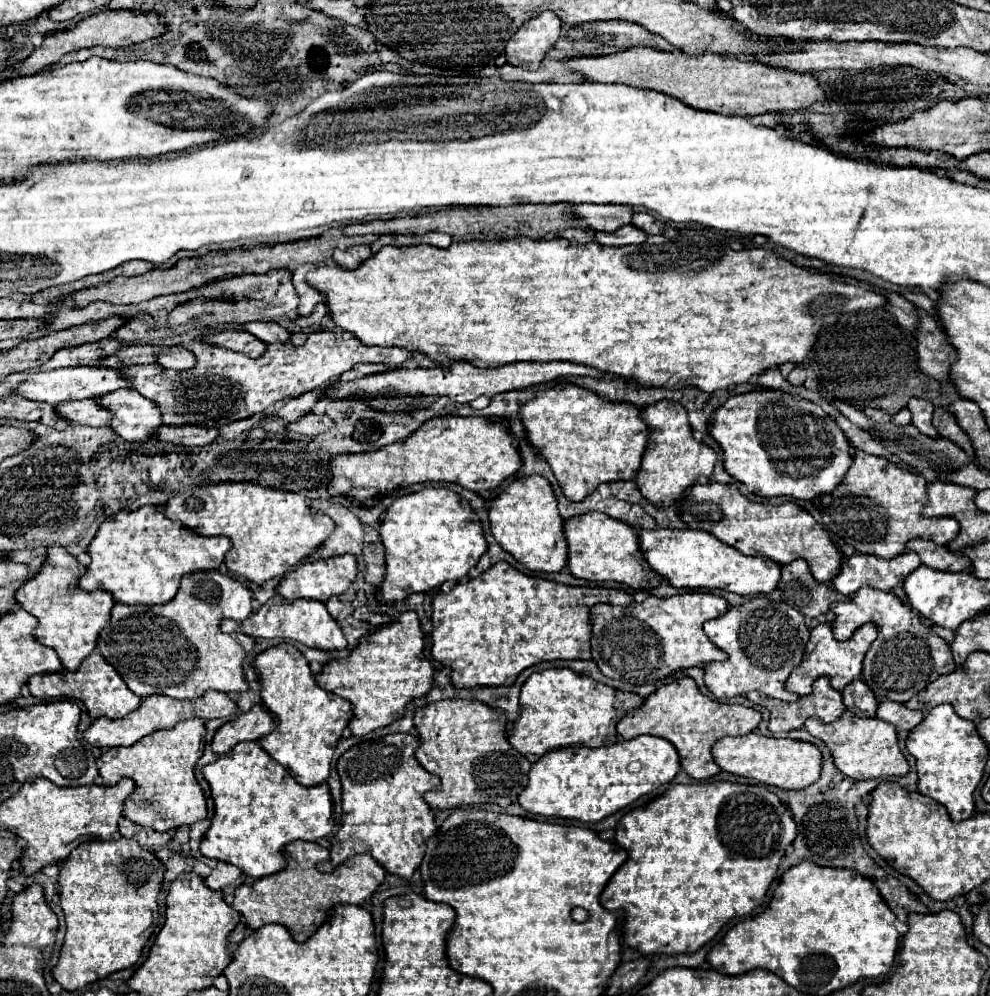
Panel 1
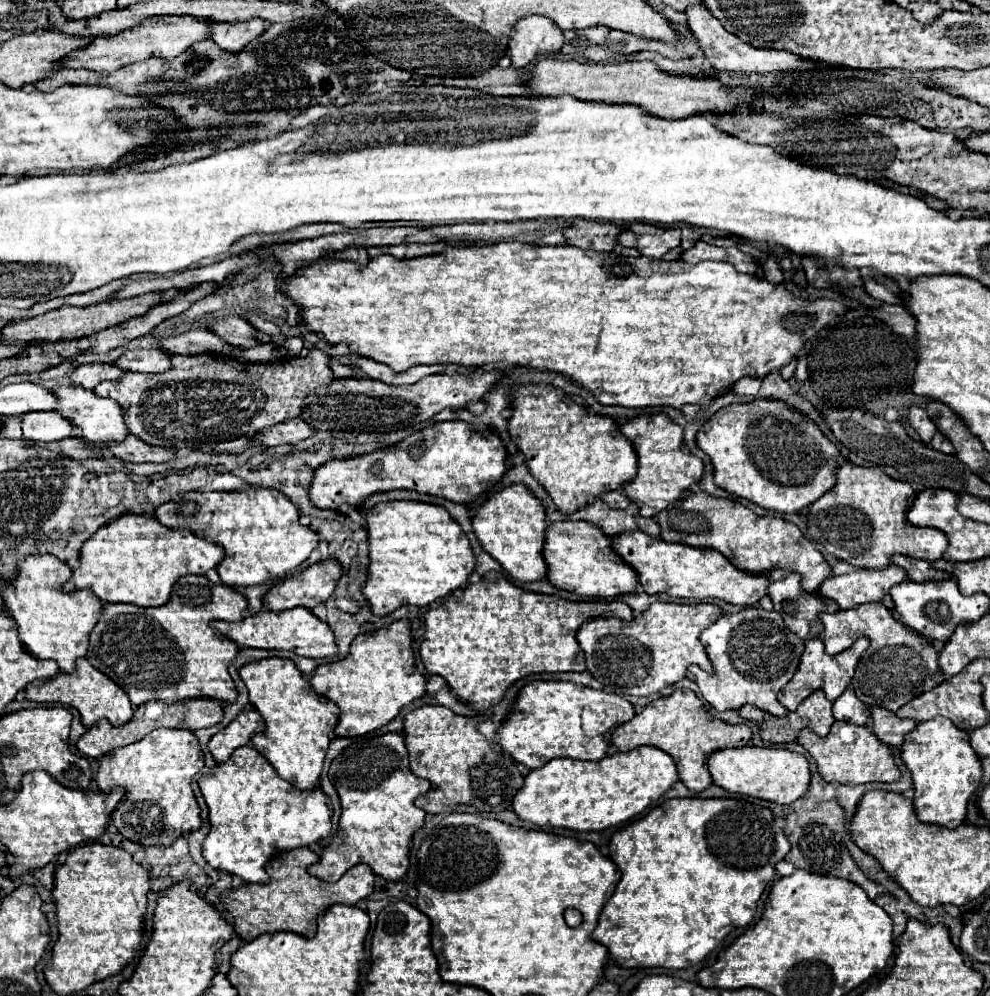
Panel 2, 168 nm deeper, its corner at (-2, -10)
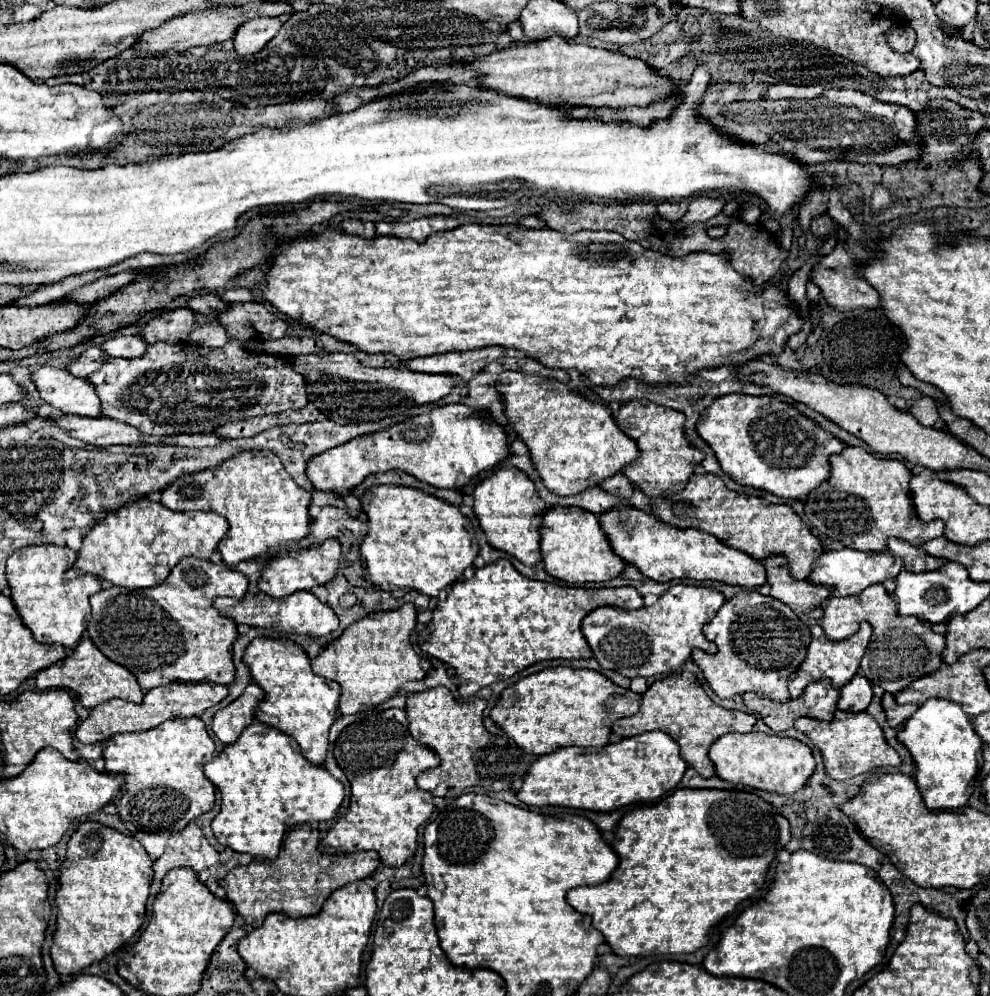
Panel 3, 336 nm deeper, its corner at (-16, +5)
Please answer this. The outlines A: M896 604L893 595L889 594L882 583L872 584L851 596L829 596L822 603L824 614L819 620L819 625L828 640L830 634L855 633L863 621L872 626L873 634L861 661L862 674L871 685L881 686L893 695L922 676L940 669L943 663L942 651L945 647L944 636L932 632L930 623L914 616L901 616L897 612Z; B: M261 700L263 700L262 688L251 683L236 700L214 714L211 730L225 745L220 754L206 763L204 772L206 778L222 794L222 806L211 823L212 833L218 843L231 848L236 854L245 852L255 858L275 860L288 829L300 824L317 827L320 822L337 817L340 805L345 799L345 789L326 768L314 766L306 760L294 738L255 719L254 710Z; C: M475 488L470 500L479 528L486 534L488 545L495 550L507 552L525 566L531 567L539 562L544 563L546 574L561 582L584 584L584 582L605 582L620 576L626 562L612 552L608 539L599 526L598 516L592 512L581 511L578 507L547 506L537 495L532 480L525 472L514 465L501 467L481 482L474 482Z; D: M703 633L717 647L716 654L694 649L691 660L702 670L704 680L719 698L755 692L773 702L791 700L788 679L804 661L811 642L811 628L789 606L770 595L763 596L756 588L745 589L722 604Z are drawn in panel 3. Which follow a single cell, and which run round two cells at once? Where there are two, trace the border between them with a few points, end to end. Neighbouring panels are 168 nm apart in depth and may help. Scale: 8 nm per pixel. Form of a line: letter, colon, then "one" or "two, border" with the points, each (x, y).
A: one
B: two, border (254, 718), (234, 741), (225, 745)
C: two, border (547, 506), (541, 516), (538, 528), (538, 542), (542, 560)
D: one

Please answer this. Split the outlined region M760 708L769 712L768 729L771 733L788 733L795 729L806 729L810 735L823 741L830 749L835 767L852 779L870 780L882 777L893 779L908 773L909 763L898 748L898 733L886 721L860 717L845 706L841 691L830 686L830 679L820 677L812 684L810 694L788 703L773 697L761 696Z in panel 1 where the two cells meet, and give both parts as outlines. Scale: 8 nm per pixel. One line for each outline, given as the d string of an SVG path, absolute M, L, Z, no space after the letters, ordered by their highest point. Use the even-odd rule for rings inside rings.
M826 676L818 678L812 684L810 694L798 698L798 701L788 703L762 695L758 707L766 707L769 712L768 729L777 734L802 729L805 721L812 717L832 723L848 709L841 691L832 688Z
M847 709L837 721L824 723L818 717L812 717L805 721L803 727L830 749L835 767L845 776L862 781L879 777L893 779L908 773L909 763L898 748L899 734L886 721L860 717L853 709Z

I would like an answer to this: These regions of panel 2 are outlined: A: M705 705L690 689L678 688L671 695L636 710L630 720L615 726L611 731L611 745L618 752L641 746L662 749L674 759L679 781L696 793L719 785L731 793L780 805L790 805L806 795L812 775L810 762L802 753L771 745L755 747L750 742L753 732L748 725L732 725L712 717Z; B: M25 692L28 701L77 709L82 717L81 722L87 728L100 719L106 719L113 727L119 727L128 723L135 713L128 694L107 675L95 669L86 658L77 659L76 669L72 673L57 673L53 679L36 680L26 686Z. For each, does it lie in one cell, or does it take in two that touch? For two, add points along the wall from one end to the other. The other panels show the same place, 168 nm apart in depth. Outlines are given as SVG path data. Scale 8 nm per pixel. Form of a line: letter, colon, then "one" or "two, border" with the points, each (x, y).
A: two, border (750, 744), (739, 747), (720, 748), (708, 758), (706, 765), (713, 784)
B: one

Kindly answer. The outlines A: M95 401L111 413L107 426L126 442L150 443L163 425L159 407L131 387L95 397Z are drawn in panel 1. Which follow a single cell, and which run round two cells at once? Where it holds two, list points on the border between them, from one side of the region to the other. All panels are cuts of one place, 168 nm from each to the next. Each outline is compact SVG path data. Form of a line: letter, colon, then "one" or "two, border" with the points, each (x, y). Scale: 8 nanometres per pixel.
A: one

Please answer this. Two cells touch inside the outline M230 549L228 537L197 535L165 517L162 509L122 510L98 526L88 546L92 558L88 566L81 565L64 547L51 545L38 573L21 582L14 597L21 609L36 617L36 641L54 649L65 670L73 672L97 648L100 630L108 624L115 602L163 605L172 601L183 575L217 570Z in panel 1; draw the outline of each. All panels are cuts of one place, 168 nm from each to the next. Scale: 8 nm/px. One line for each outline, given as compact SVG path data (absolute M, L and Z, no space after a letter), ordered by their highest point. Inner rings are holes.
M162 509L122 510L98 526L87 550L92 561L78 579L78 585L84 591L110 592L115 602L125 605L163 605L175 597L183 575L217 570L230 549L228 537L197 535L165 517Z
M51 545L46 552L46 561L42 563L36 575L21 582L14 595L15 601L28 613L36 617L37 624L33 635L41 645L56 651L65 670L73 672L92 651L97 648L100 630L108 624L115 599L112 593L104 590L84 591L78 585L78 579L86 572L74 555L64 547Z

